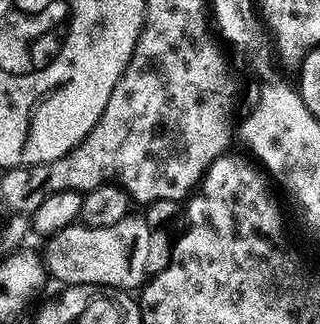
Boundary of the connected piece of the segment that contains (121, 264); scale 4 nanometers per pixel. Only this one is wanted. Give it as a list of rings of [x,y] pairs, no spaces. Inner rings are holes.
[[[143,216],[122,218],[117,220],[117,224],[109,224],[109,228],[89,228],[76,224],[46,239],[47,251],[42,251],[41,257],[46,273],[67,286],[105,286],[112,290],[135,292],[148,277],[151,234],[153,227]]]

